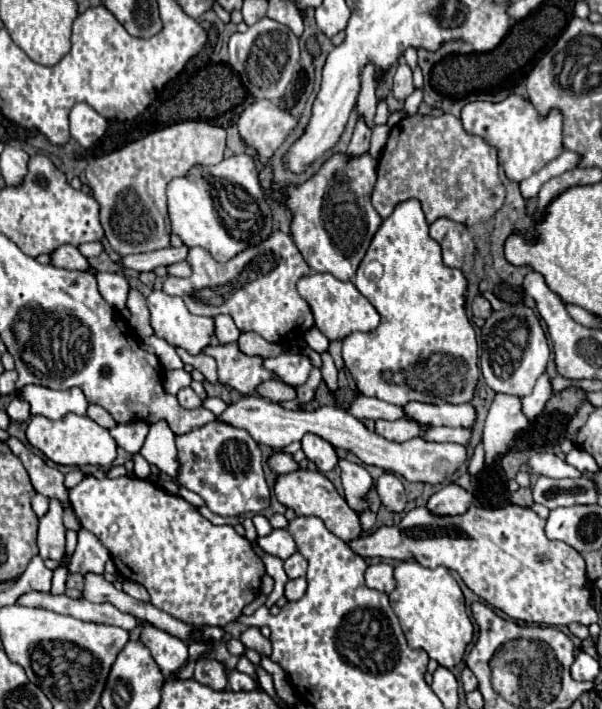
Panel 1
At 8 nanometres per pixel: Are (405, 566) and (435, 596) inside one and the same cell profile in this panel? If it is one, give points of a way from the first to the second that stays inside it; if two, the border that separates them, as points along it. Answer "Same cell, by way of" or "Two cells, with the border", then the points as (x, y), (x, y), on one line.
Same cell, by way of (431, 590)

